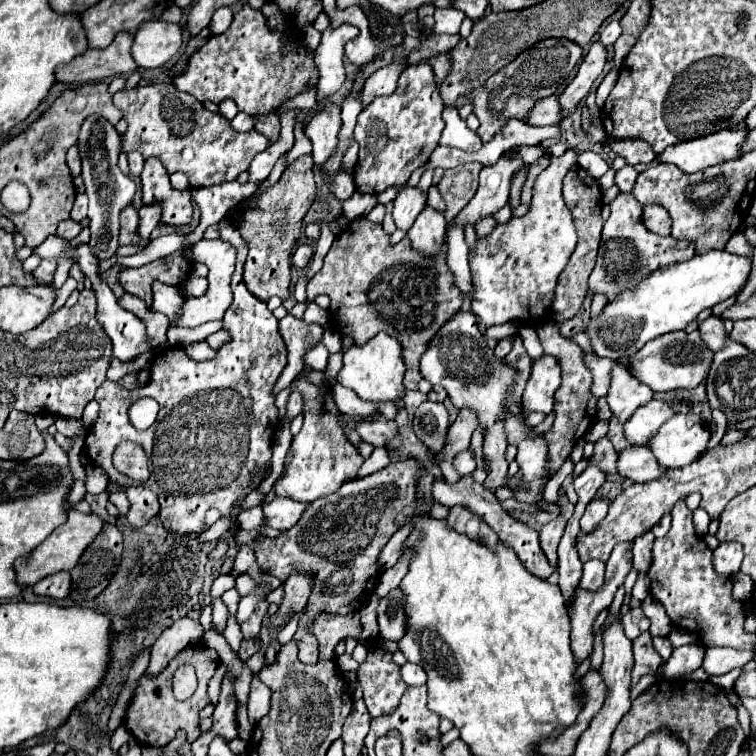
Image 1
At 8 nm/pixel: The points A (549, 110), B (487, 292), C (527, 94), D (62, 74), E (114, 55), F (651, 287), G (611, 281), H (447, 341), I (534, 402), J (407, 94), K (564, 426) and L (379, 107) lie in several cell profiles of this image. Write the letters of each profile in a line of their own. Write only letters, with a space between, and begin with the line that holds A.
A
B
C
D E
F
G
H
I
J L
K

